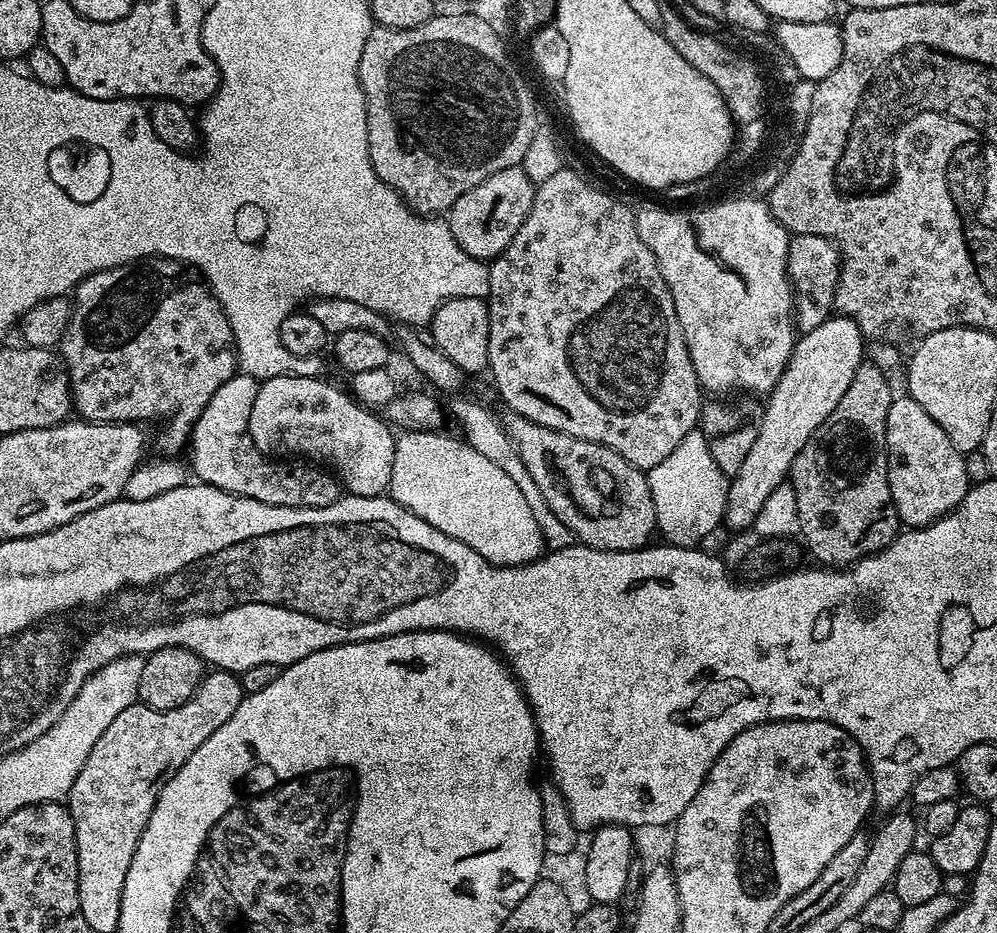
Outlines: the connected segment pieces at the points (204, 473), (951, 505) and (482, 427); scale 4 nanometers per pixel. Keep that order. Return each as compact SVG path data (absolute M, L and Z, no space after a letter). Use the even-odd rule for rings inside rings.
M243 374L231 376L210 398L206 410L196 419L190 437L191 471L201 484L254 498L270 506L325 508L340 499L342 485L331 471L308 462L277 462L258 451L248 433L250 410L258 398L261 381Z
M901 394L893 399L890 414L886 414L886 446L890 494L896 513L908 528L924 528L959 506L970 487L964 465L965 453L957 450L954 442L946 438L946 430L942 430L942 426L938 426L938 422L934 422L934 418L930 418L912 396Z
M464 394L455 395L449 400L451 400L450 406L448 405L449 415L456 416L461 430L464 431L463 439L474 450L478 450L478 454L486 454L486 458L490 458L490 462L494 462L494 466L502 466L502 470L506 470L506 474L510 474L510 478L514 478L518 490L522 490L522 498L526 498L526 506L530 506L530 514L534 514L534 522L538 522L538 530L542 530L545 545L549 549L566 547L570 542L567 526L560 521L558 514L554 514L554 510L550 510L546 498L542 498L542 490L538 490L534 478L530 478L530 470L526 470L526 465L522 462L508 432L504 429L501 419L498 416L497 418L492 416L488 409L483 408L476 401L464 397Z

